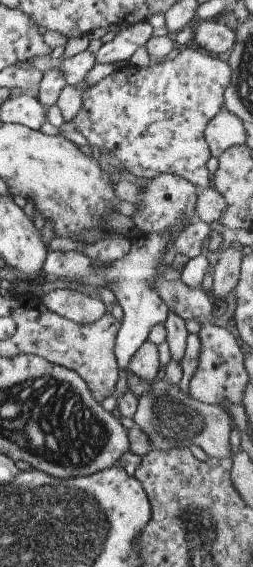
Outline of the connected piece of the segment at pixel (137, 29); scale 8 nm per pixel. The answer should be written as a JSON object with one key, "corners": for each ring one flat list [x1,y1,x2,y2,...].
{"corners":[[137,21,135,24,123,25,120,31,106,43,102,44,94,54,95,63,116,63,127,59,145,45,152,29,147,21]]}

